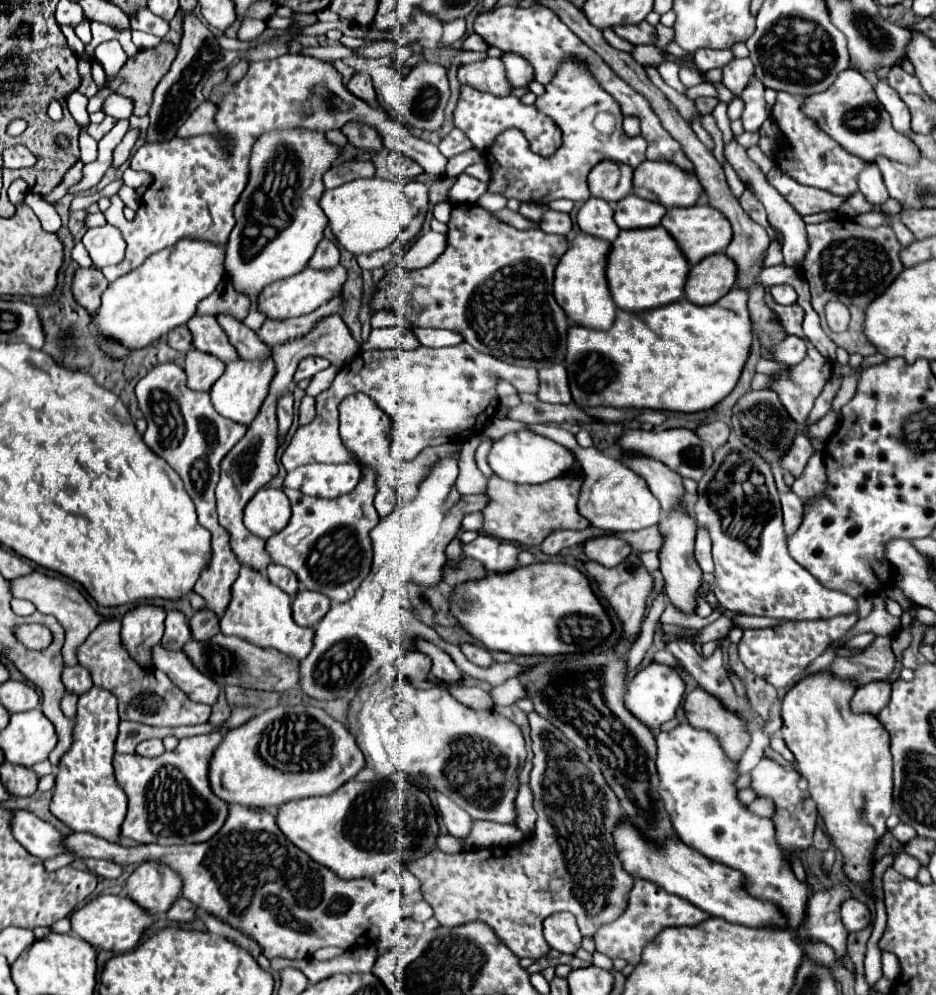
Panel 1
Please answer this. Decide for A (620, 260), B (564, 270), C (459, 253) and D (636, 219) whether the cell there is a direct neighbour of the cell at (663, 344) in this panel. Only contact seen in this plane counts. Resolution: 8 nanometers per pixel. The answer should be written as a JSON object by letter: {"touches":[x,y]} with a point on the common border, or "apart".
{"A":{"touches":[650,308]},"B":{"touches":[596,328]},"C":{"touches":[565,343]},"D":"apart"}

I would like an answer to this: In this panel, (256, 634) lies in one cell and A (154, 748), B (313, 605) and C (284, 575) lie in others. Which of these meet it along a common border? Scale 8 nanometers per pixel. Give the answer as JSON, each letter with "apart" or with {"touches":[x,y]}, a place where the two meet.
{"A":"apart","B":{"touches":[294,620]},"C":{"touches":[277,586]}}

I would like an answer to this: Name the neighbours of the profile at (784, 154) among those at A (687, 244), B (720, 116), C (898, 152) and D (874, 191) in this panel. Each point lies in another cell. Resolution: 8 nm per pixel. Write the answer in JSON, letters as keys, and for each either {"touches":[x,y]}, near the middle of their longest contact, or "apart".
{"A":"apart","B":"apart","C":{"touches":[828,134]},"D":{"touches":[858,174]}}

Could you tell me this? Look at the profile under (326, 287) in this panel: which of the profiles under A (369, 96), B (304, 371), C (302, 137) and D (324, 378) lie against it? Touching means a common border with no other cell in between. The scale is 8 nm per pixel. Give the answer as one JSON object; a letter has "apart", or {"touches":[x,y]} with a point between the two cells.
{"A":"apart","B":"apart","C":{"touches":[269,285]},"D":"apart"}

